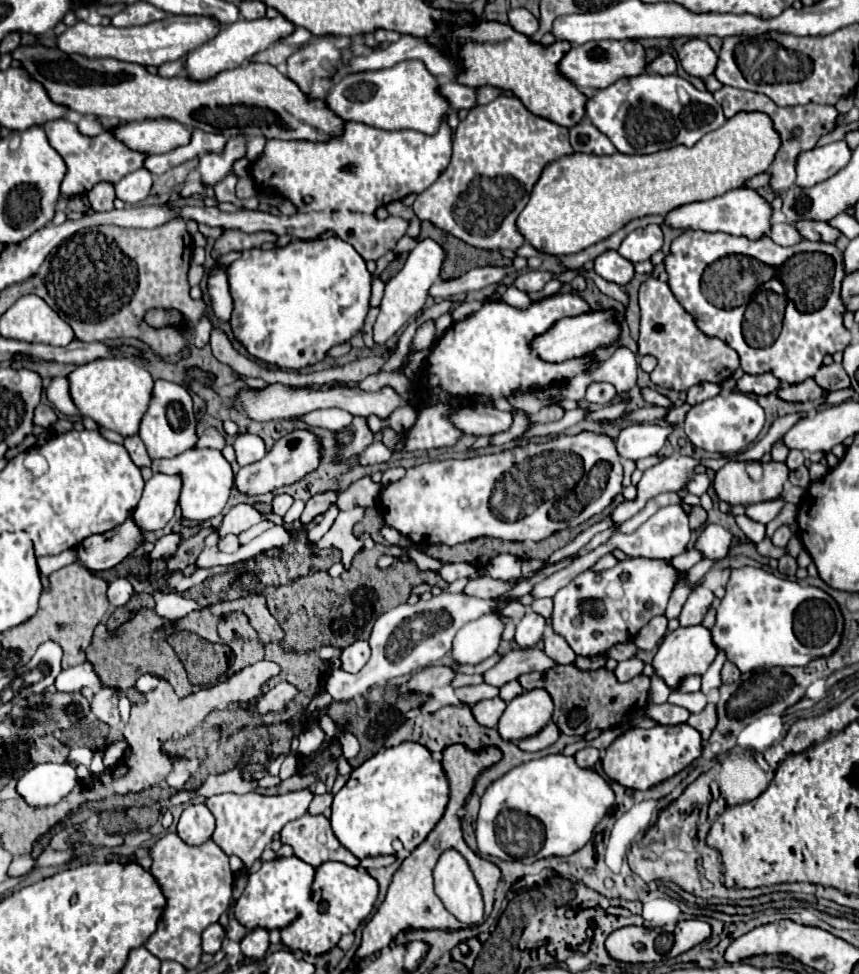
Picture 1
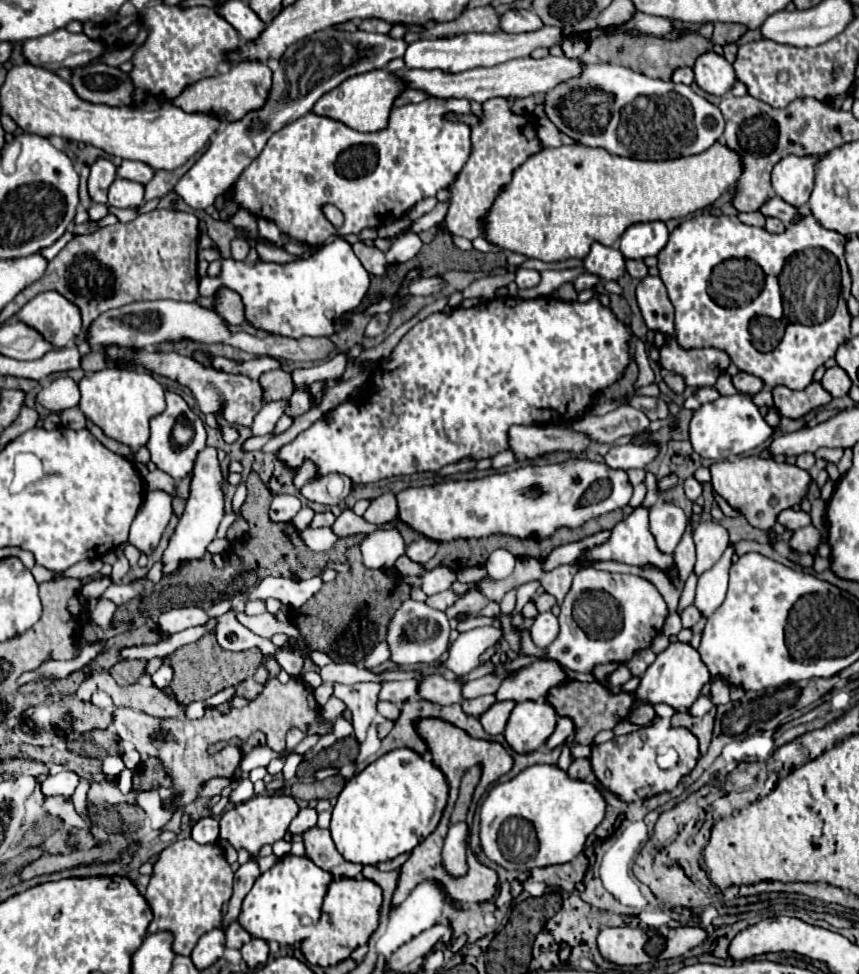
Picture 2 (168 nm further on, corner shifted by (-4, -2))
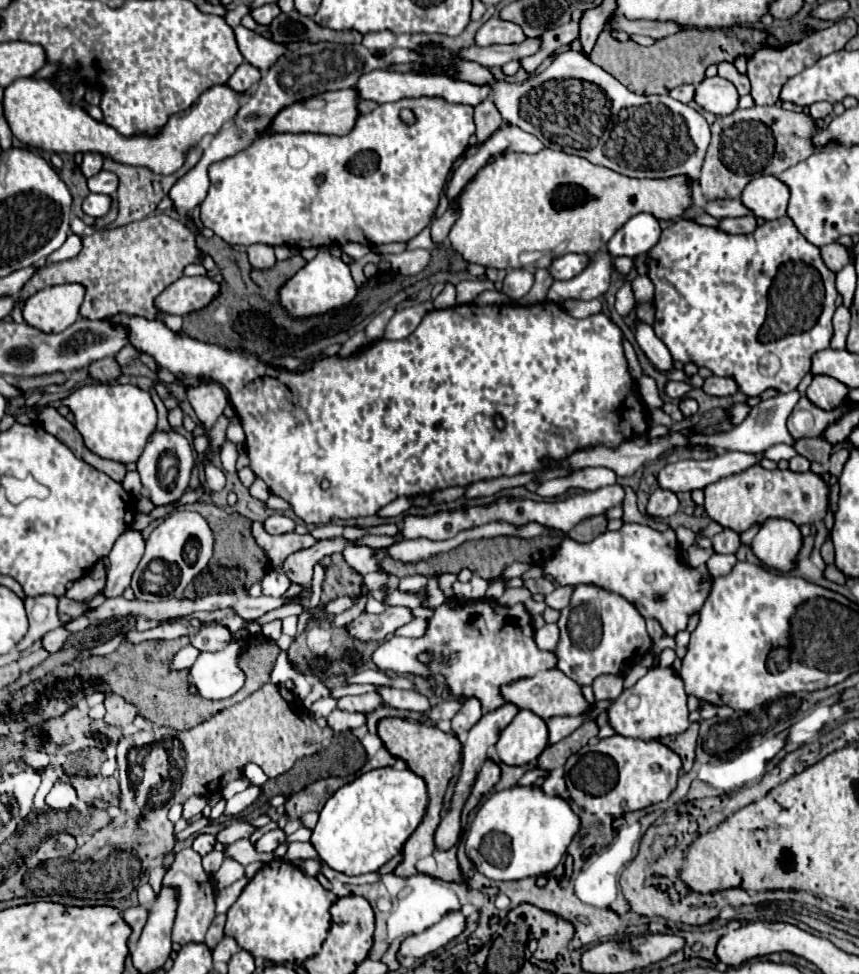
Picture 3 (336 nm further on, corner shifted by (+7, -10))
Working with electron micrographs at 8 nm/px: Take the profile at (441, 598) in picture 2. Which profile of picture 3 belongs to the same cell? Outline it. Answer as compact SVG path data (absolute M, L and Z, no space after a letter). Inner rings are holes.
M387 608L383 614L361 614L345 624L351 638L361 642L381 642L391 636L399 626L411 622L409 608Z

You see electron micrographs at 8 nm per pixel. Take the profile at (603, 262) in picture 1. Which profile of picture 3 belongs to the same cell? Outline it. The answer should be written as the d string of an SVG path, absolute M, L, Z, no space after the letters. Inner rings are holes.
M565 254L551 262L547 268L555 280L567 280L579 274L587 266L587 254Z

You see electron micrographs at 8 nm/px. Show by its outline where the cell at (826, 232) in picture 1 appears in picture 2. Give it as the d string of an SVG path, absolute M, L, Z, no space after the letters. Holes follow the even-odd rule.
M778 196L770 198L770 202L764 204L764 206L760 208L760 212L766 214L766 216L774 216L774 218L778 218L778 220L782 220L784 224L798 222L798 220L802 218L796 206L790 206L788 202L782 202L782 198L778 198Z

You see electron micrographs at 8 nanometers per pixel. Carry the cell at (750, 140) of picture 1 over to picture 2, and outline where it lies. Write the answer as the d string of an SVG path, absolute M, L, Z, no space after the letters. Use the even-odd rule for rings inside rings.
M716 142L714 146L710 146L710 150L704 150L702 154L680 156L662 162L622 158L606 152L604 148L588 148L580 144L544 148L536 156L528 158L524 166L514 172L512 182L500 192L486 216L484 236L490 242L498 244L502 250L520 252L528 258L536 258L542 262L586 258L594 242L612 246L634 224L656 220L666 222L672 218L686 218L694 212L704 210L724 192L734 188L740 176L742 158L734 154L734 150L730 150L724 142Z

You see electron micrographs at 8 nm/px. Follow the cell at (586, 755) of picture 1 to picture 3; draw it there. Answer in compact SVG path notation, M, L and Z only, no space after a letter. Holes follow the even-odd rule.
M553 772L545 778L541 790L547 794L547 796L559 796L563 800L569 800L569 792L565 788L565 780L563 780L563 774L561 772Z

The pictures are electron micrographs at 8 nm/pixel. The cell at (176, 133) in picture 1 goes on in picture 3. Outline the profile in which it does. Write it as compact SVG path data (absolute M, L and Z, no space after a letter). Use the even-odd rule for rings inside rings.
M19 78L7 90L3 98L3 110L7 122L13 130L13 136L29 148L39 148L55 154L75 154L75 152L99 152L121 164L129 166L147 166L155 174L173 174L185 162L185 152L195 146L205 134L217 134L225 122L229 122L241 104L241 98L247 92L239 94L227 84L213 86L205 90L201 98L191 104L183 114L169 118L167 126L157 136L131 136L125 138L117 134L111 126L93 120L83 108L71 106L49 80Z

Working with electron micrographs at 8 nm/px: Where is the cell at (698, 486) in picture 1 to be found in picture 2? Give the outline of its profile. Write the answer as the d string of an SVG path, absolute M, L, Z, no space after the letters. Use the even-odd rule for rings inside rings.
M688 478L688 480L684 482L684 490L686 490L686 496L694 502L694 500L702 494L702 484L700 484L696 478Z

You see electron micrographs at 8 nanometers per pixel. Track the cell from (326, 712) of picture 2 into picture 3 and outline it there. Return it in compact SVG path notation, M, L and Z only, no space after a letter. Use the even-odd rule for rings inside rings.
M333 710L327 716L327 724L335 730L335 732L343 732L343 730L351 730L357 728L361 724L365 724L365 716L363 714L351 714L351 712L343 712L343 710Z

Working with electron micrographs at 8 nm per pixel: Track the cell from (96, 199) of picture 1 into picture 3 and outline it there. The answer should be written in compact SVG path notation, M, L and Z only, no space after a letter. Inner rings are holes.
M87 152L83 156L83 162L81 162L81 170L85 174L85 178L91 178L95 176L103 166L103 154L95 154L95 152Z

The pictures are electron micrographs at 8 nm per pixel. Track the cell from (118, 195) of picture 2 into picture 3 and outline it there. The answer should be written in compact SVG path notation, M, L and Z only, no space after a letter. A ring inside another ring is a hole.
M89 194L85 200L83 200L83 212L87 216L93 216L93 218L103 218L109 208L111 208L111 196L105 196L105 194Z

